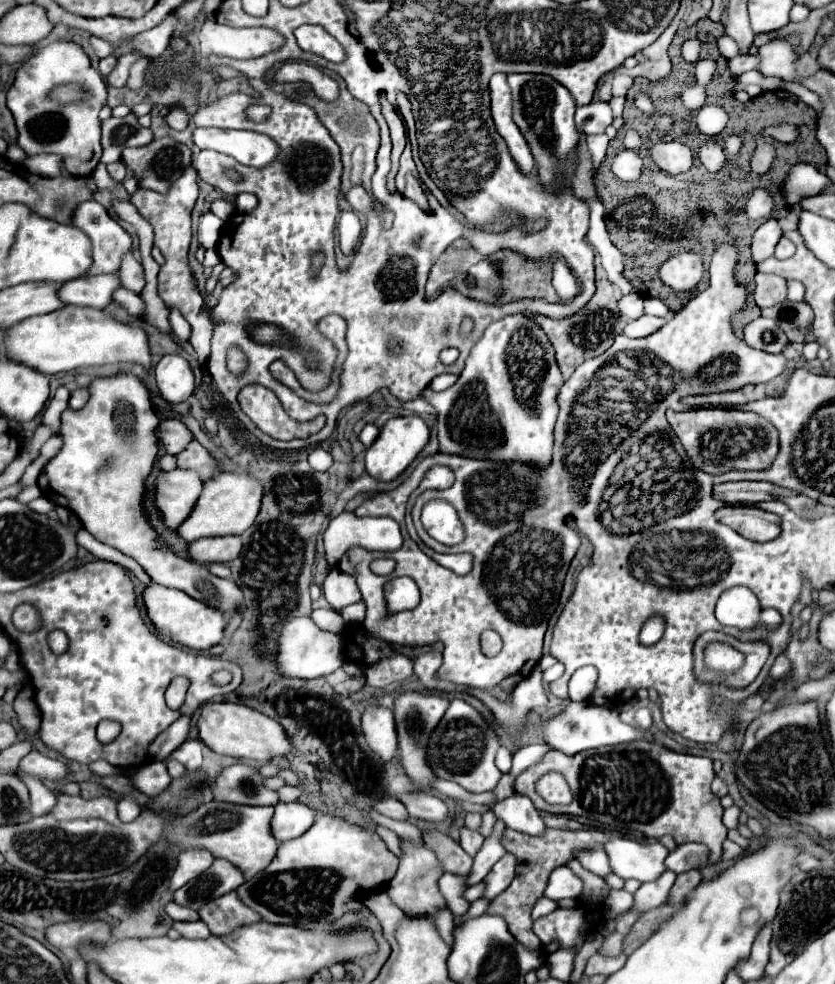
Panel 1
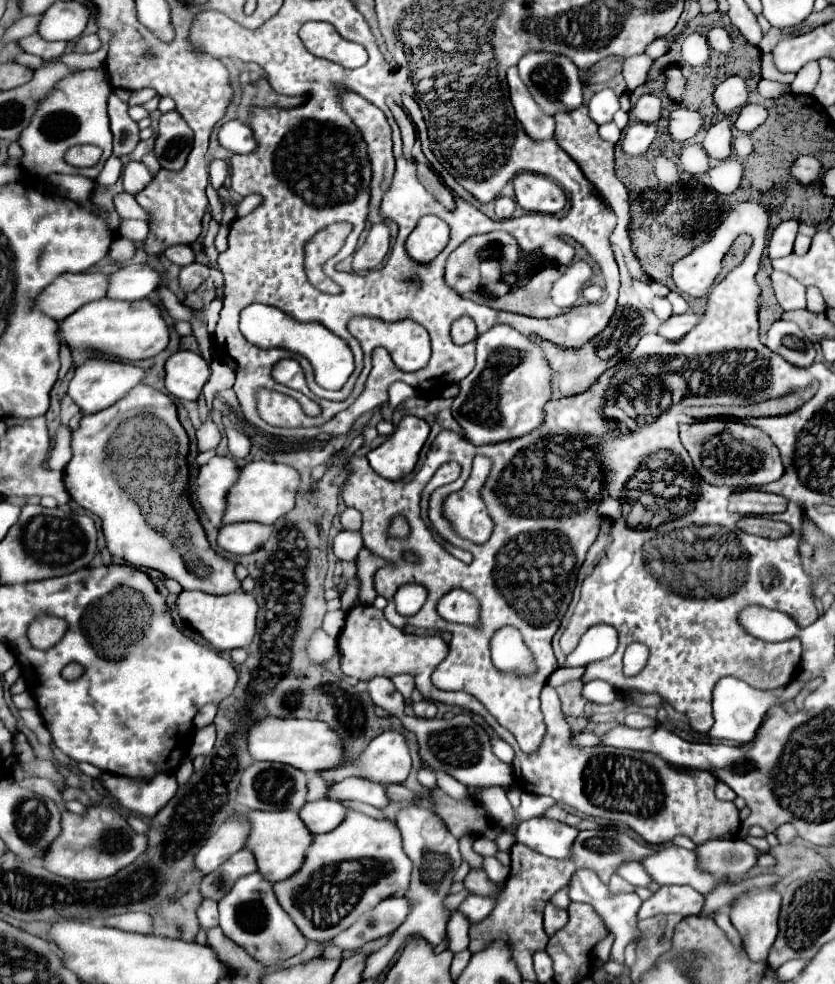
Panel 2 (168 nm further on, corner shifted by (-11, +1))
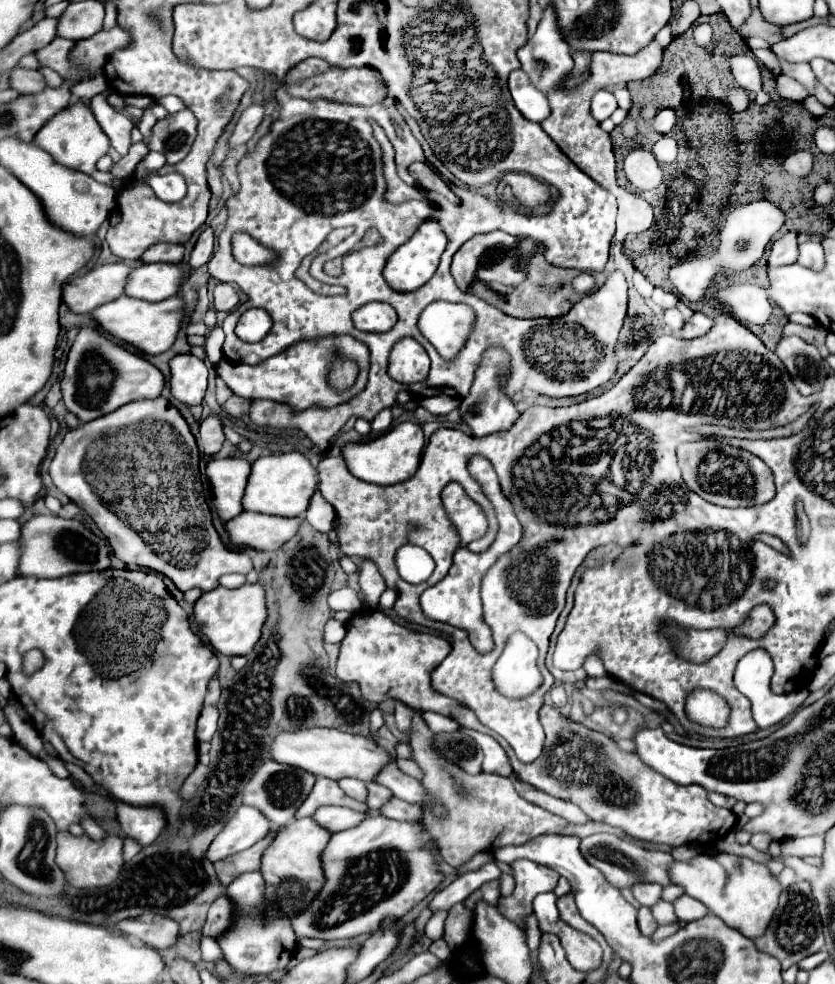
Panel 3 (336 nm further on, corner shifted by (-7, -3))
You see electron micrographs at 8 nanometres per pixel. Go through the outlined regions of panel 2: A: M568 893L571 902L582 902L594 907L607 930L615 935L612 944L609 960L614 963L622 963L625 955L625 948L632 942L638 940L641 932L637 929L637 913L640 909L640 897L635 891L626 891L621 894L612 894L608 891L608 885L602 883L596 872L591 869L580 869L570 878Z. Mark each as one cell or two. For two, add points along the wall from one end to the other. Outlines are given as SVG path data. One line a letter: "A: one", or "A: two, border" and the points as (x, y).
A: one

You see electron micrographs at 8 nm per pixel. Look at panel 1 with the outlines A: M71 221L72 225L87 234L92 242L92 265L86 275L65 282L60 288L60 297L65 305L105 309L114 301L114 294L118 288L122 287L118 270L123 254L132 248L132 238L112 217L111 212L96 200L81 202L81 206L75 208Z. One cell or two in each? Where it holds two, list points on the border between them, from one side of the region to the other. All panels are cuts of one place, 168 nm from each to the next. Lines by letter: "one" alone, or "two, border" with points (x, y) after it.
A: two, border (117, 273), (101, 272), (86, 275)

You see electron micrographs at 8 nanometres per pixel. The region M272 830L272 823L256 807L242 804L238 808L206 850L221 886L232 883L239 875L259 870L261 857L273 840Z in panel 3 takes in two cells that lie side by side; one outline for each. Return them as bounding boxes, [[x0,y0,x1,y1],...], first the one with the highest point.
[[206,804,272,863],[213,835,272,886]]

